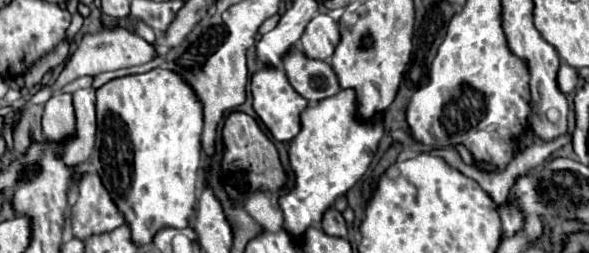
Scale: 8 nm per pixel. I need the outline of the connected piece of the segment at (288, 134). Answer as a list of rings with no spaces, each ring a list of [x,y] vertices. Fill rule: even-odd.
[[[261,67],[253,77],[251,77],[251,91],[253,91],[253,109],[259,115],[259,119],[267,125],[271,135],[279,141],[291,141],[299,129],[301,121],[299,115],[307,107],[307,99],[303,99],[289,83],[285,71],[281,67]]]

